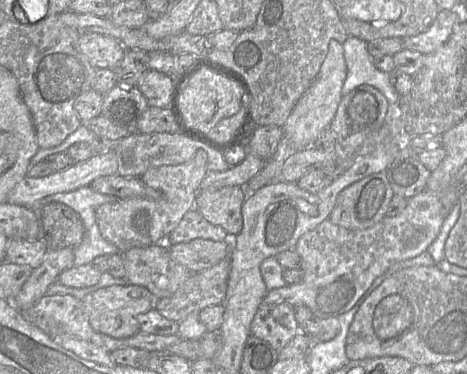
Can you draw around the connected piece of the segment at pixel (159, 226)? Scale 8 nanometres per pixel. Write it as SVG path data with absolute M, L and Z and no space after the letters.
M198 150L191 160L183 164L148 169L140 178L147 186L160 191L162 198L157 201L143 198L116 199L102 204L96 210L96 222L101 235L117 246L120 253L165 242L183 216L194 208L200 184L208 172L208 157L203 150Z

